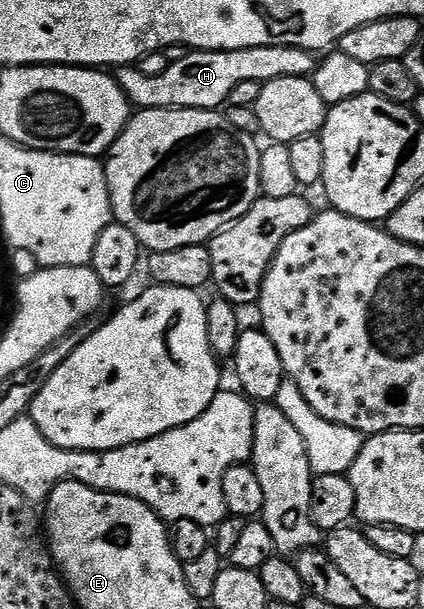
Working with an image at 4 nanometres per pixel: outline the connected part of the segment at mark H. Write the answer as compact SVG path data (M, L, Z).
M260 45L235 51L199 51L186 53L183 59L175 58L156 77L147 77L140 73L136 65L117 68L116 78L122 91L130 98L135 108L164 109L165 107L183 107L184 109L204 109L213 111L221 108L229 100L232 89L243 81L256 81L264 84L276 81L280 77L313 76L316 66L316 55L299 47L288 45Z

